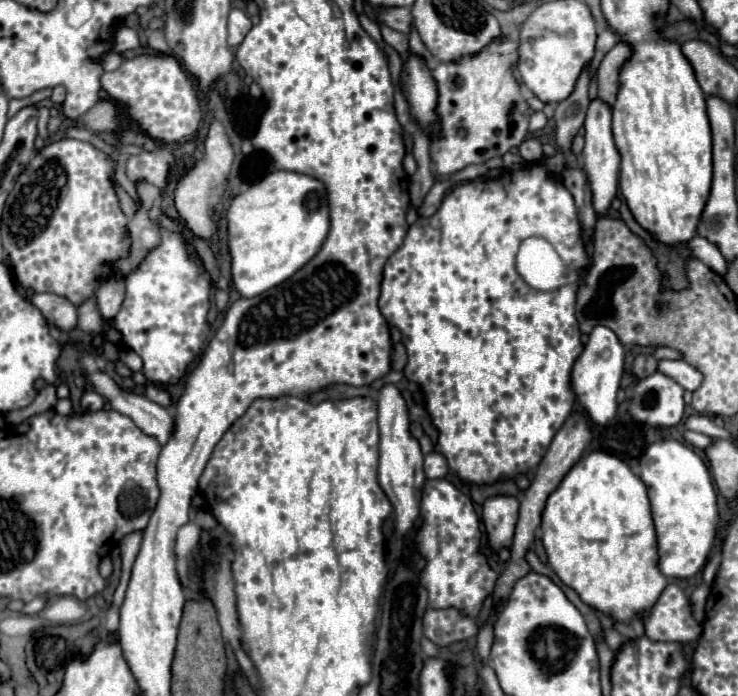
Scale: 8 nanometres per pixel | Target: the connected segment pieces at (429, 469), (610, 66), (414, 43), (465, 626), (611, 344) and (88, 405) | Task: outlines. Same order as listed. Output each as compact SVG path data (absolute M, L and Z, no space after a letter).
M431 452L425 456L425 476L427 478L445 478L449 472L447 460L441 452Z
M617 42L617 46L611 52L607 52L607 56L603 58L597 70L599 100L603 100L609 108L615 104L615 96L619 88L619 70L629 56L631 56L631 48L623 42Z
M411 30L407 36L409 36L409 44L411 44L411 50L413 50L415 54L419 54L419 56L425 56L425 58L431 58L431 54L425 50L423 42L417 38L417 32L415 32L415 30Z
M427 608L423 616L423 634L437 646L449 646L459 640L471 640L477 634L477 622L455 608Z
M595 326L593 332L589 334L585 350L573 364L571 390L575 392L577 402L587 412L591 422L597 426L609 424L617 412L617 390L619 390L623 364L625 364L623 358L625 358L625 348L619 342L619 338L609 328Z
M85 392L81 398L81 406L85 412L97 412L103 408L103 404L105 404L105 400L97 392Z

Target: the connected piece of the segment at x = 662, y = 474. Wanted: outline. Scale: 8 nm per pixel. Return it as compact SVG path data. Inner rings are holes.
M677 440L651 444L641 456L639 468L651 502L659 570L667 578L691 578L707 562L719 522L717 494L711 474L701 456L697 456L691 446Z

